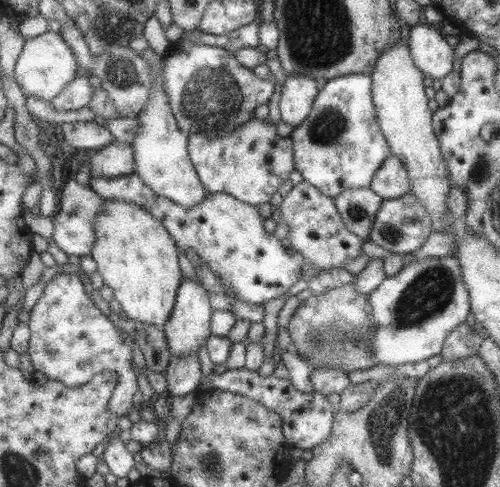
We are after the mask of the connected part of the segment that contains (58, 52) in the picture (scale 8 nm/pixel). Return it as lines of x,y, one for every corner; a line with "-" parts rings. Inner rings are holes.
48,30
42,35
27,39
23,52
18,58
16,82
26,93
27,99
33,98
52,103
82,73
83,70
70,43
64,41
60,32

